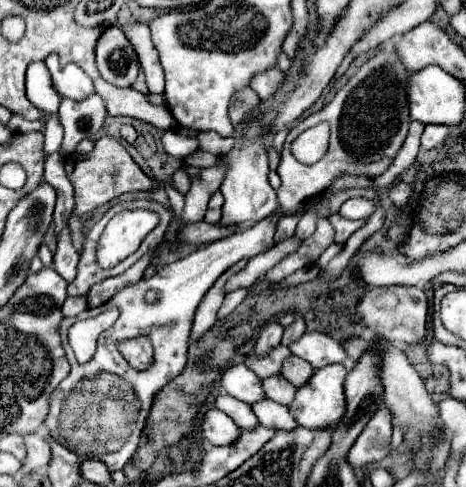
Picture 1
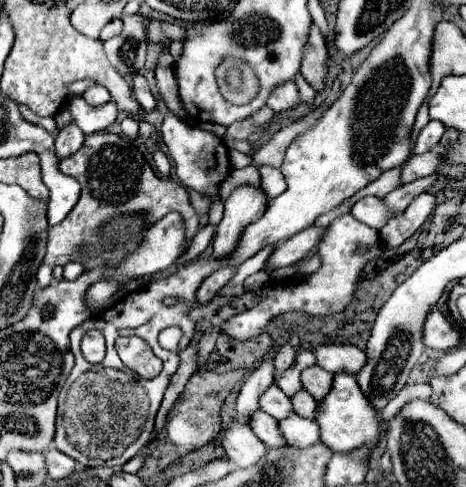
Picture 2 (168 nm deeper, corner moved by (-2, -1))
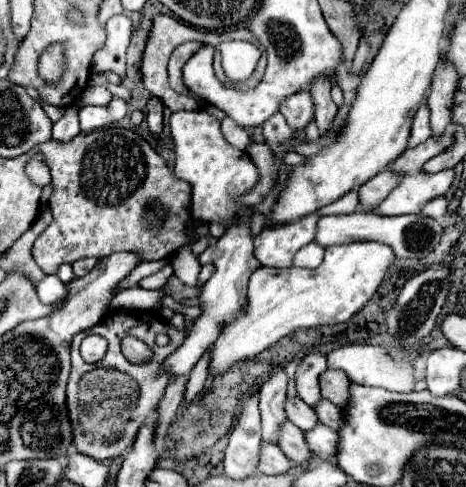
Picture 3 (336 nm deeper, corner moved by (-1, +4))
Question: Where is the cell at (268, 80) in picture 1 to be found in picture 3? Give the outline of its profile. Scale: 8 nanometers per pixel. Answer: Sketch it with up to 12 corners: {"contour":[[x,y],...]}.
{"contour":[[309,90],[281,104],[281,114],[293,130],[305,130],[315,120]]}

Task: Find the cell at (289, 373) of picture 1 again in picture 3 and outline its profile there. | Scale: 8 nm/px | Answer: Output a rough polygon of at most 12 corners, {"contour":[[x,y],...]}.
{"contour":[[339,370],[321,376],[321,394],[335,406],[347,406],[349,378]]}

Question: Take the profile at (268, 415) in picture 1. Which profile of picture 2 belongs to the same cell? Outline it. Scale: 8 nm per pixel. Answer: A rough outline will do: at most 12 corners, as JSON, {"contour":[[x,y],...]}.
{"contour":[[296,413],[278,421],[286,443],[320,441],[316,423]]}

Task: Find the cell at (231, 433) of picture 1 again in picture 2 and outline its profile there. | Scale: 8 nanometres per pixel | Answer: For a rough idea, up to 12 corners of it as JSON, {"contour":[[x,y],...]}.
{"contour":[[236,421],[222,429],[220,445],[236,467],[266,453],[252,429]]}

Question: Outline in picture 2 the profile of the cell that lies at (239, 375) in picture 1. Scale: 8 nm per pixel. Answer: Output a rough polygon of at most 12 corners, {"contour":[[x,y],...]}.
{"contour":[[276,385],[260,395],[260,409],[274,419],[292,413],[292,403]]}

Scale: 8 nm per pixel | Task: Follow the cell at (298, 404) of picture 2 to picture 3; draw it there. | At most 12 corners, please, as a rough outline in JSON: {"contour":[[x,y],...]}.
{"contour":[[329,400],[315,406],[319,420],[333,430],[343,424],[343,410]]}

